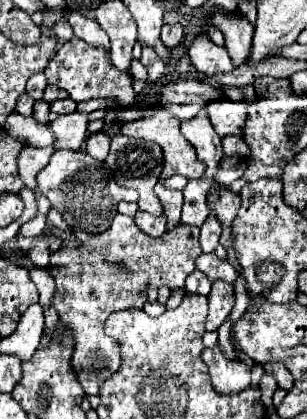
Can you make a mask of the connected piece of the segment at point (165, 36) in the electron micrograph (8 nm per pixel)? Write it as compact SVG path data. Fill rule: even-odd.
M180 24L162 26L162 36L160 36L160 38L162 38L162 42L164 42L170 50L174 50L174 48L180 46L182 36L184 36L184 32L182 32L182 26L180 26Z

